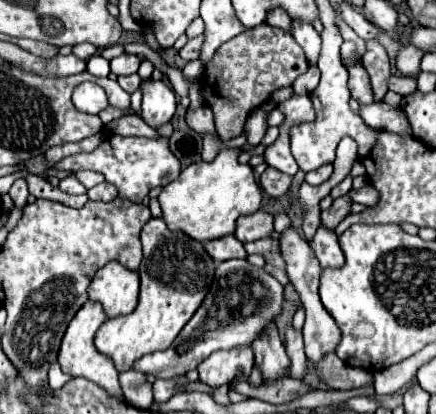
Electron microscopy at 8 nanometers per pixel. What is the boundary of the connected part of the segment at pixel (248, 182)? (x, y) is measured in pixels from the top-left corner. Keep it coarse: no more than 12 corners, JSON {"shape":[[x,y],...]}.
{"shape":[[239,149],[185,167],[159,193],[167,227],[235,233],[261,207]]}

